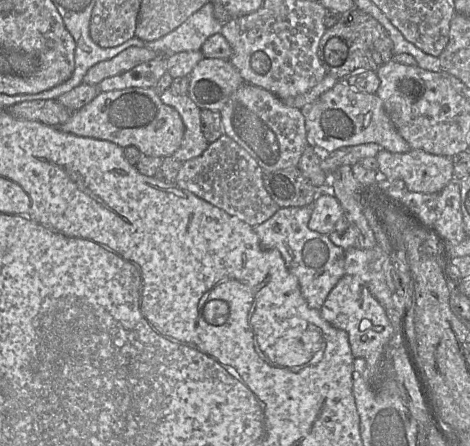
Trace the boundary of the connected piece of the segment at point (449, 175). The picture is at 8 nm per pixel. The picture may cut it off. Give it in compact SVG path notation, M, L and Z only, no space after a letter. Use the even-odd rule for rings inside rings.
M381 149L376 159L378 170L387 180L403 180L405 189L410 192L439 193L454 179L452 157L419 149L411 149L406 153L391 153Z

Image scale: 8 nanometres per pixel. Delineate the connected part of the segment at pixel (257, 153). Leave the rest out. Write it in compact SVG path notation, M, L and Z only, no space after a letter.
M243 83L220 111L224 133L245 149L263 172L297 167L308 145L305 116L261 87Z

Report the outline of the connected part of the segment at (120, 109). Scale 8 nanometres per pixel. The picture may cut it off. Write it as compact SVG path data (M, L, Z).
M142 87L100 92L90 103L72 111L66 122L53 127L67 134L109 141L121 148L135 146L144 155L162 158L172 156L180 147L185 131L180 114L164 104L153 88Z

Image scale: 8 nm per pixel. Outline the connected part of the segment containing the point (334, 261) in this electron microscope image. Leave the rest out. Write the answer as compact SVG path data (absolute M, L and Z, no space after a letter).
M313 203L303 207L279 208L271 218L253 229L264 248L275 248L281 253L287 269L297 277L309 307L320 310L330 291L345 275L345 250L335 245L327 235L309 229L313 208Z

